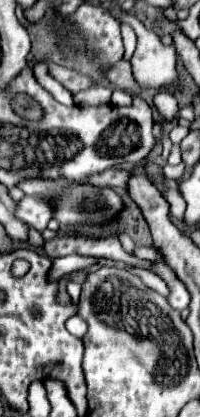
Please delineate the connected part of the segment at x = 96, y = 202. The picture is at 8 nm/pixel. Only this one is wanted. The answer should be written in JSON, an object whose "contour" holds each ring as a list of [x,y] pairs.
{"contour":[[[34,177],[34,181],[22,181],[22,185],[16,185],[26,195],[38,195],[46,197],[46,193],[58,193],[58,213],[52,217],[60,225],[108,225],[116,219],[116,215],[124,209],[124,201],[120,195],[110,187],[96,187],[96,185],[82,185],[68,179],[58,181],[42,181],[42,177]]]}

